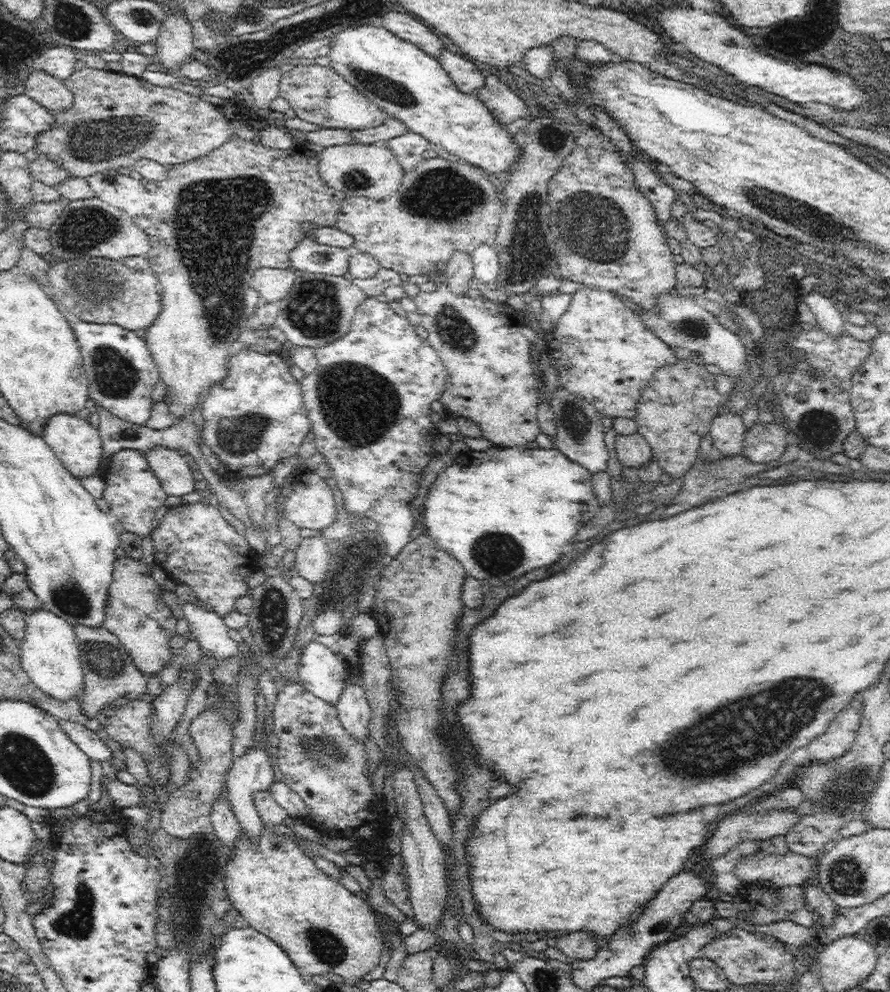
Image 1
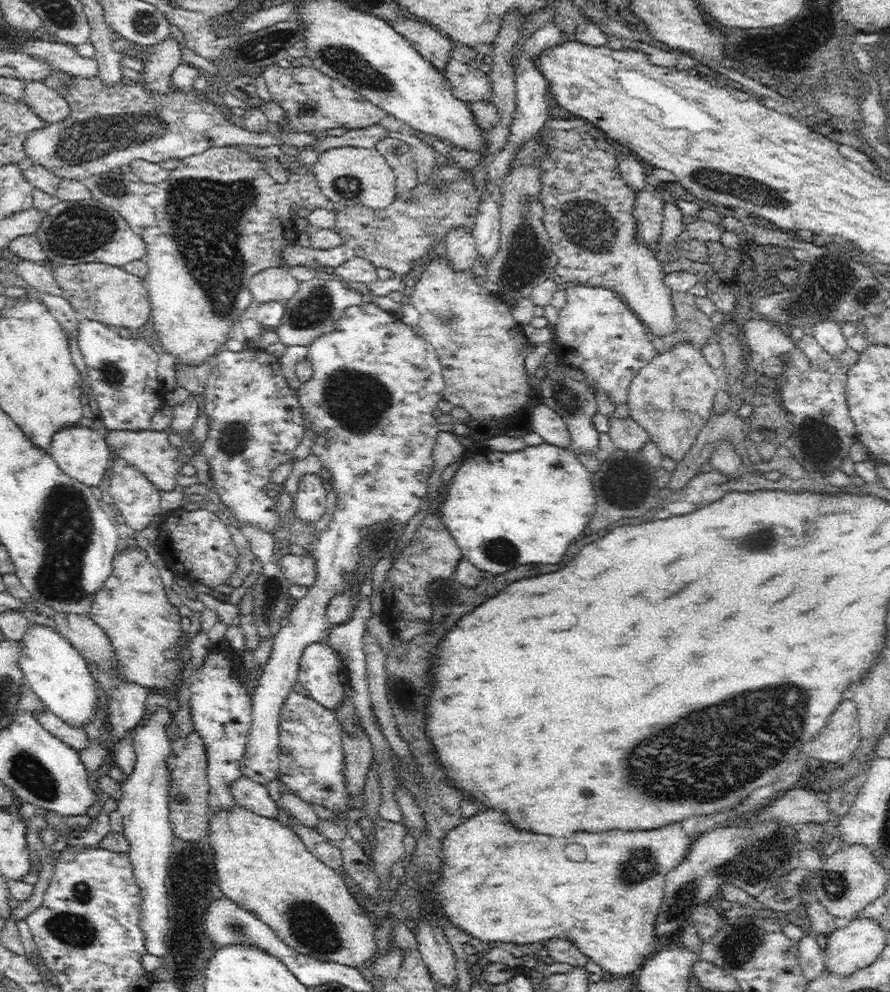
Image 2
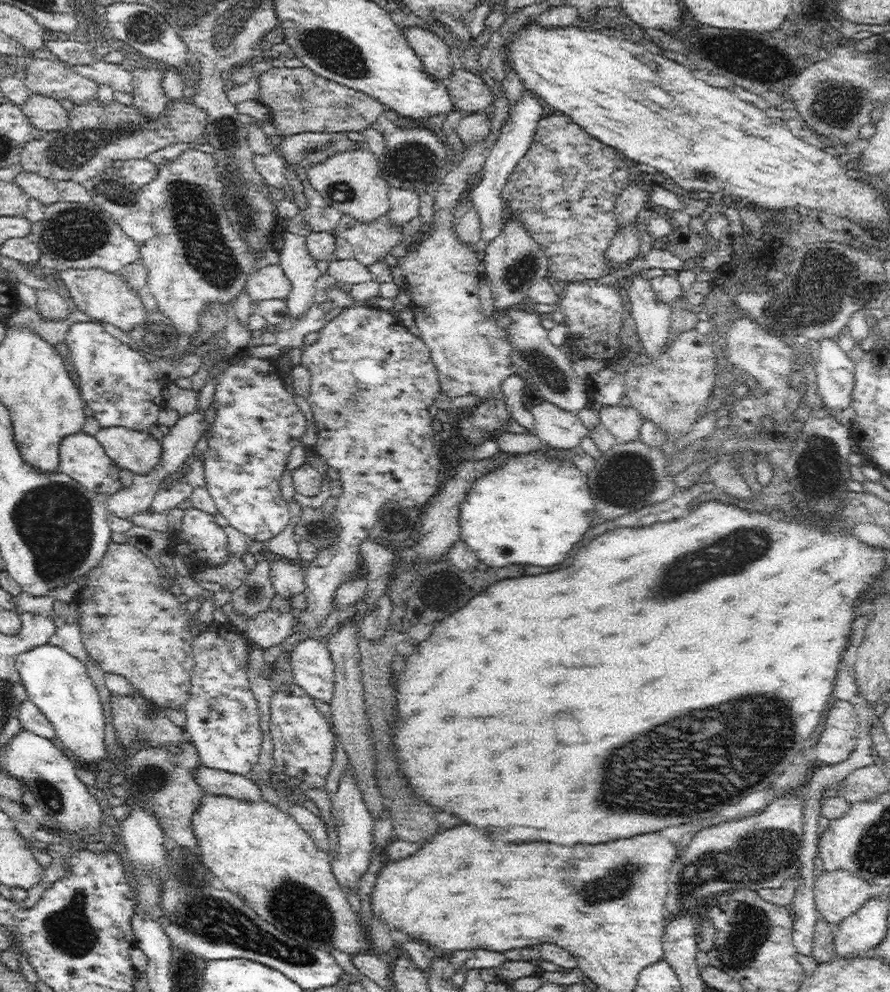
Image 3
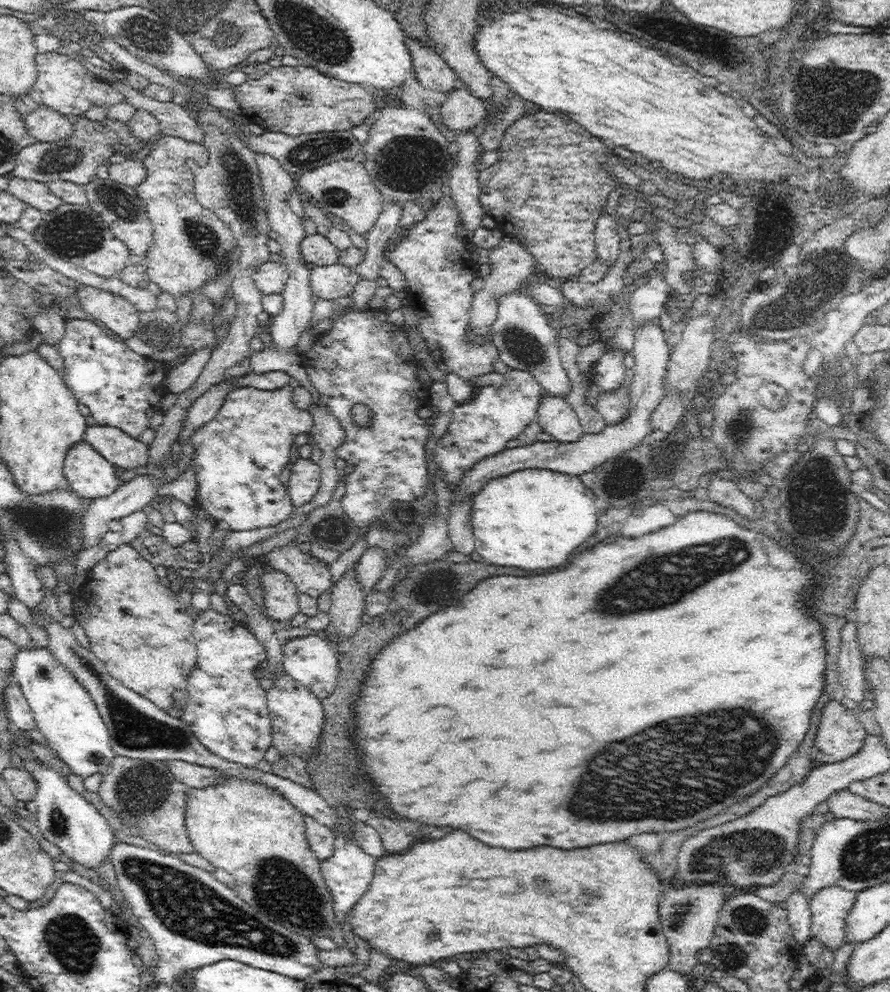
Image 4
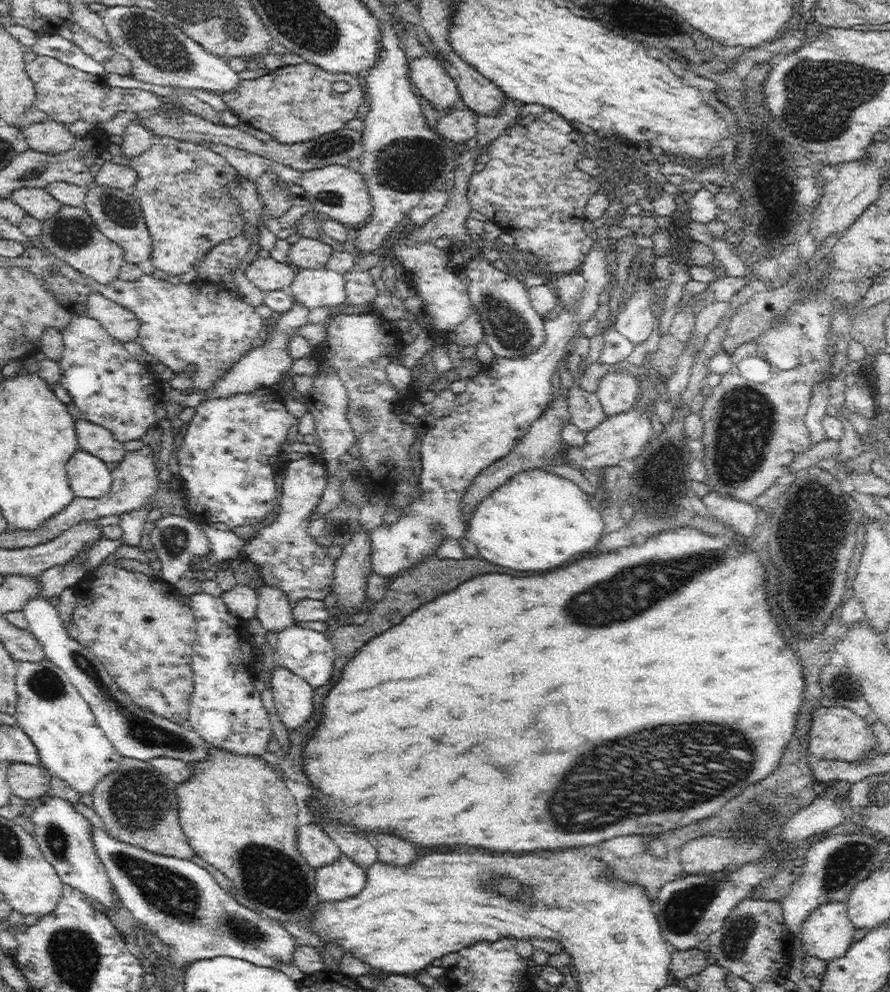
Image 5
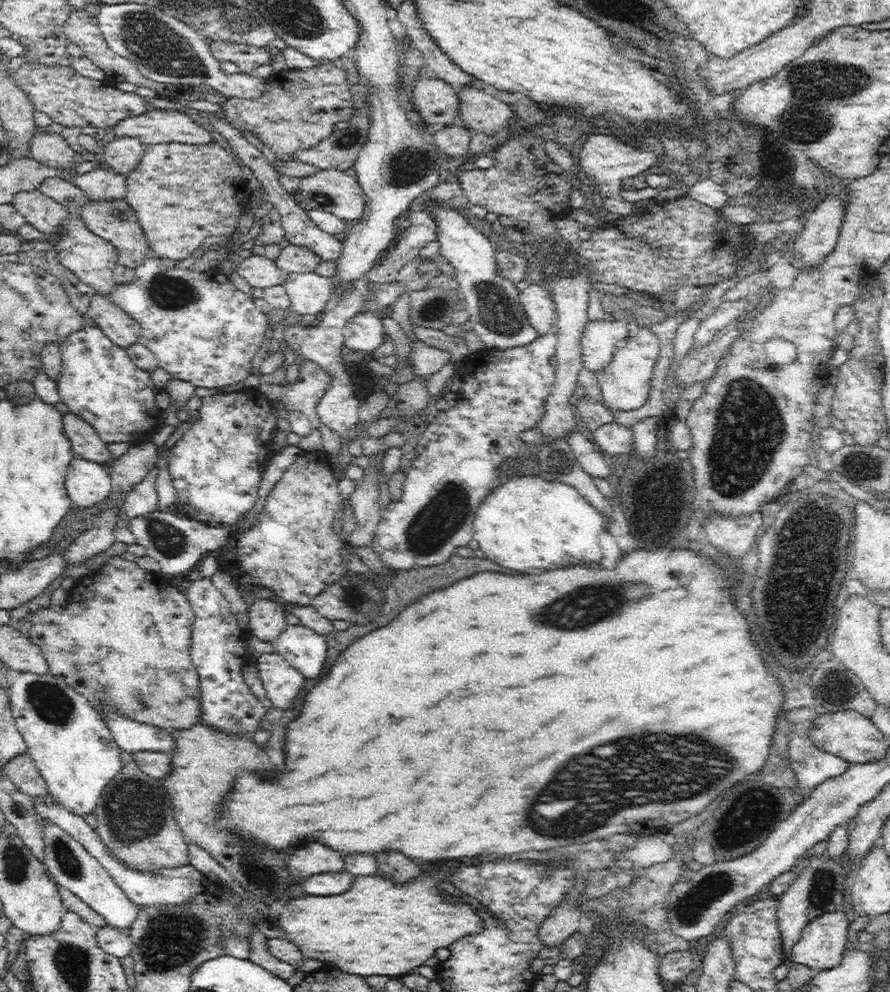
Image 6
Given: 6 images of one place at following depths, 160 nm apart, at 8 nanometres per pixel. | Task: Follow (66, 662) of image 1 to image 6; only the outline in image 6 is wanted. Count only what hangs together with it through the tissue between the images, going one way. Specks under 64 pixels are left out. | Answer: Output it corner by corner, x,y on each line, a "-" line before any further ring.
50,671
44,674
21,672
8,688
11,709
49,794
76,816
90,814
110,780
122,768
121,750
108,726
86,697

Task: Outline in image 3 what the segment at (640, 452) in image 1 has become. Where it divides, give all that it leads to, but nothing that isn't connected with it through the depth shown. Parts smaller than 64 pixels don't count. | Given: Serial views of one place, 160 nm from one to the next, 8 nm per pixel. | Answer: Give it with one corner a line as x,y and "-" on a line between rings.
603,406
599,417
601,425
613,434
614,440
630,442
638,439
642,416
633,406

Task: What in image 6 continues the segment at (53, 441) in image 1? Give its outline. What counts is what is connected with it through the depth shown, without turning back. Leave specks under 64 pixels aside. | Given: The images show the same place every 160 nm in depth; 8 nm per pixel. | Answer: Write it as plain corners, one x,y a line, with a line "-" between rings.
74,456
66,471
65,487
74,506
92,507
108,498
110,471
101,463

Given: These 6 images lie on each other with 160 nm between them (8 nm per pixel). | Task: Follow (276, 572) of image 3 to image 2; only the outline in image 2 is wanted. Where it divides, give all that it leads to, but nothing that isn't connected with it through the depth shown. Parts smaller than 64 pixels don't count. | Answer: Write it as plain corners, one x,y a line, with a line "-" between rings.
283,553
278,560
278,567
290,584
312,586
318,576
312,553
306,556

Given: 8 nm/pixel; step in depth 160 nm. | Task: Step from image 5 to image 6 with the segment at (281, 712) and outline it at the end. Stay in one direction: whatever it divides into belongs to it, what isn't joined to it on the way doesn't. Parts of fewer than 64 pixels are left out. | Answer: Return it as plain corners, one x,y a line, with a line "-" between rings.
277,652
263,653
257,661
258,676
266,689
269,704
280,710
292,708
304,682
308,682
305,676

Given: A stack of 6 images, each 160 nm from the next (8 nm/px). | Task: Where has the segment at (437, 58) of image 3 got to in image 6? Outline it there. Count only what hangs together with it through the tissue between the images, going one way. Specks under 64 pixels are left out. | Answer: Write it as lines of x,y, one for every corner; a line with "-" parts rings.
419,72
414,83
415,116
427,124
452,125
459,114
459,96
446,81

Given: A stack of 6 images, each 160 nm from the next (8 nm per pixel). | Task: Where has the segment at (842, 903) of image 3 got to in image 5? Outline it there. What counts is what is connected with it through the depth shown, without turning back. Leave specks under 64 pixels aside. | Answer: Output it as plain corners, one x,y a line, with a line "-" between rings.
845,902
821,904
801,928
802,956
812,955
829,962
846,954
854,942
854,929

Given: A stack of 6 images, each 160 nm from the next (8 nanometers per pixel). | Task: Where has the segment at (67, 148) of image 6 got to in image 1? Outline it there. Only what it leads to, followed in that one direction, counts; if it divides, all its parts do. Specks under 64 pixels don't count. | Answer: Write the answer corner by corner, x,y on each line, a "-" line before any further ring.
30,71
26,74
24,93
53,113
74,104
74,95
64,81
44,71

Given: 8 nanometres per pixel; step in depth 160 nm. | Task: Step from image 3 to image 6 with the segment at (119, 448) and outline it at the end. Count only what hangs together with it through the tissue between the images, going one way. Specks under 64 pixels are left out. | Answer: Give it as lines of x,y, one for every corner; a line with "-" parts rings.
74,413
62,414
64,433
70,439
74,456
97,463
105,463
112,458
106,443
94,431
94,427

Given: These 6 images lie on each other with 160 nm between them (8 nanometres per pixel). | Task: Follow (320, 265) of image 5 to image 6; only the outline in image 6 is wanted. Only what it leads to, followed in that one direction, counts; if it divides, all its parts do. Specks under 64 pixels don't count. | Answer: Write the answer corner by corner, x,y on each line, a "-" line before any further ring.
283,243
283,249
275,260
277,268
286,273
314,273
314,270
321,264
321,257
310,248
303,248
298,245

